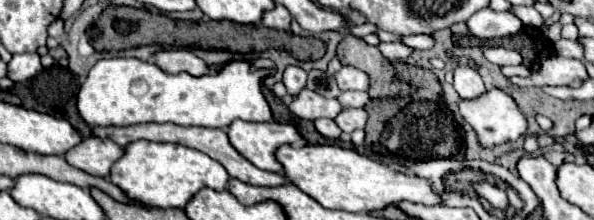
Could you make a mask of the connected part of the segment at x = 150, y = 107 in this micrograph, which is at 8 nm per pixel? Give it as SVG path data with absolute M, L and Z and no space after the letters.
M137 58L99 60L77 94L77 108L89 126L131 126L141 122L173 122L179 126L229 128L237 118L269 122L271 108L261 92L265 70L249 70L249 62L237 60L217 74L195 78L191 74L167 74L153 62Z

